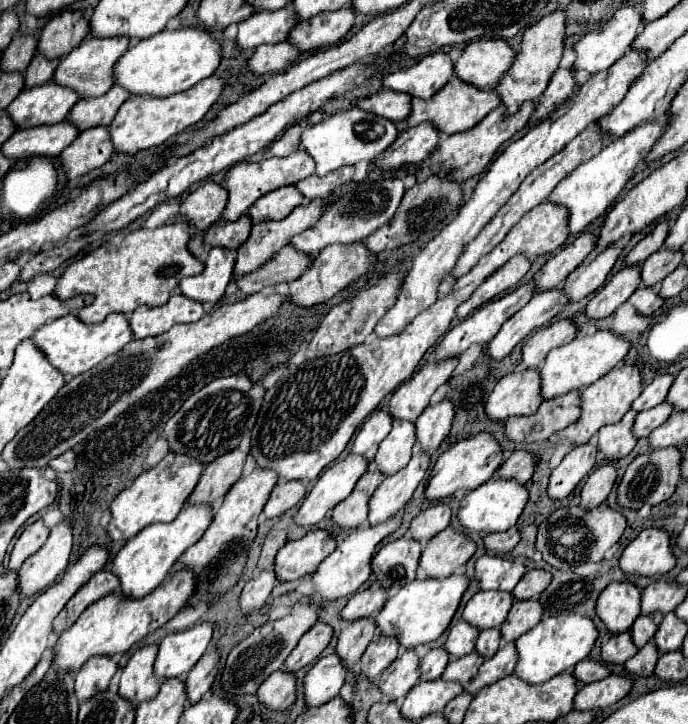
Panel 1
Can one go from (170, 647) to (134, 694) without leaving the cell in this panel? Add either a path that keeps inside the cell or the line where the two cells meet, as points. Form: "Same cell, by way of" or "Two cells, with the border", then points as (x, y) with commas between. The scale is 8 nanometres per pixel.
Two cells, with the border (159, 645), (159, 650), (157, 650), (157, 657), (154, 665), (154, 671), (155, 674), (161, 680), (163, 680)

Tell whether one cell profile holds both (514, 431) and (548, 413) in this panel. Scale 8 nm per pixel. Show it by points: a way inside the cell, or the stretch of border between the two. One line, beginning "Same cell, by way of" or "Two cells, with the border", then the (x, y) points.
Same cell, by way of (533, 420)

